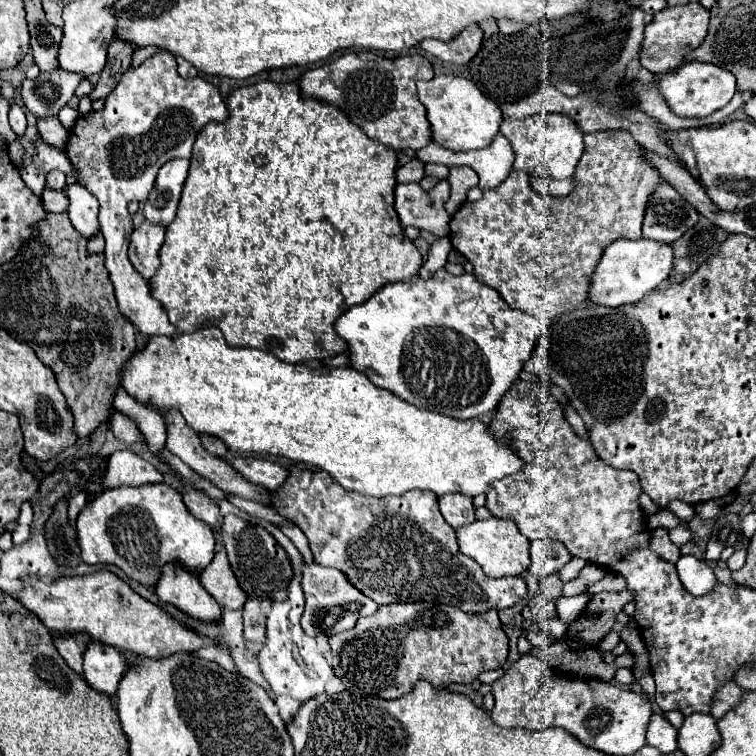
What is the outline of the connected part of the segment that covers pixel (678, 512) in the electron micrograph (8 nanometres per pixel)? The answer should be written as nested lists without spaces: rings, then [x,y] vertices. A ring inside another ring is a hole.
[[[672,501],[670,505],[668,505],[668,509],[676,515],[676,517],[680,517],[682,521],[690,521],[692,517],[694,517],[694,505],[688,505],[688,503],[684,503],[684,501]]]

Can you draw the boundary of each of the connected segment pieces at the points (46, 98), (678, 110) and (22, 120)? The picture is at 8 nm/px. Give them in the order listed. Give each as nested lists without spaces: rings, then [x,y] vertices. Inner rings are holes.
[[[64,69],[54,73],[40,73],[38,79],[24,81],[20,95],[36,117],[52,117],[58,115],[70,97],[74,97],[76,87],[84,79],[86,77],[76,77],[76,73],[64,73]]]
[[[692,61],[680,65],[672,73],[662,75],[662,79],[658,81],[658,91],[672,113],[676,113],[678,117],[708,117],[730,103],[732,95],[736,93],[736,79],[730,71],[724,71],[718,65]]]
[[[12,105],[12,109],[10,109],[10,125],[12,125],[12,129],[14,129],[16,135],[24,135],[24,129],[26,129],[26,117],[24,117],[22,107]]]

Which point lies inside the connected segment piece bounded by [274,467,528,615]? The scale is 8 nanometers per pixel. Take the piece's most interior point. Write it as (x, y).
(396, 549)

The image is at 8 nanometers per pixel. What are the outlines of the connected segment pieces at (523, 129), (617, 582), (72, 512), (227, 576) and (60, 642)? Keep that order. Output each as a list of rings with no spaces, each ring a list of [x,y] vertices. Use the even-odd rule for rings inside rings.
[[[560,113],[532,115],[526,119],[504,119],[500,133],[510,139],[516,153],[512,169],[526,171],[532,179],[532,187],[538,193],[562,197],[572,191],[572,173],[584,151],[584,135],[574,121],[560,117]]]
[[[606,573],[606,577],[588,587],[588,593],[596,595],[600,591],[622,591],[626,589],[626,579],[620,573]]]
[[[82,489],[80,493],[76,493],[72,499],[70,499],[70,507],[68,507],[68,515],[70,515],[70,523],[74,525],[74,519],[76,515],[80,513],[80,509],[86,505],[86,497],[88,497],[88,489]]]
[[[220,547],[212,563],[198,573],[202,587],[222,605],[230,609],[242,609],[246,603],[246,593],[240,589],[236,575],[230,569],[228,555]]]
[[[76,633],[76,637],[52,637],[56,649],[66,659],[66,663],[76,671],[82,673],[82,651],[90,637],[86,633]]]

